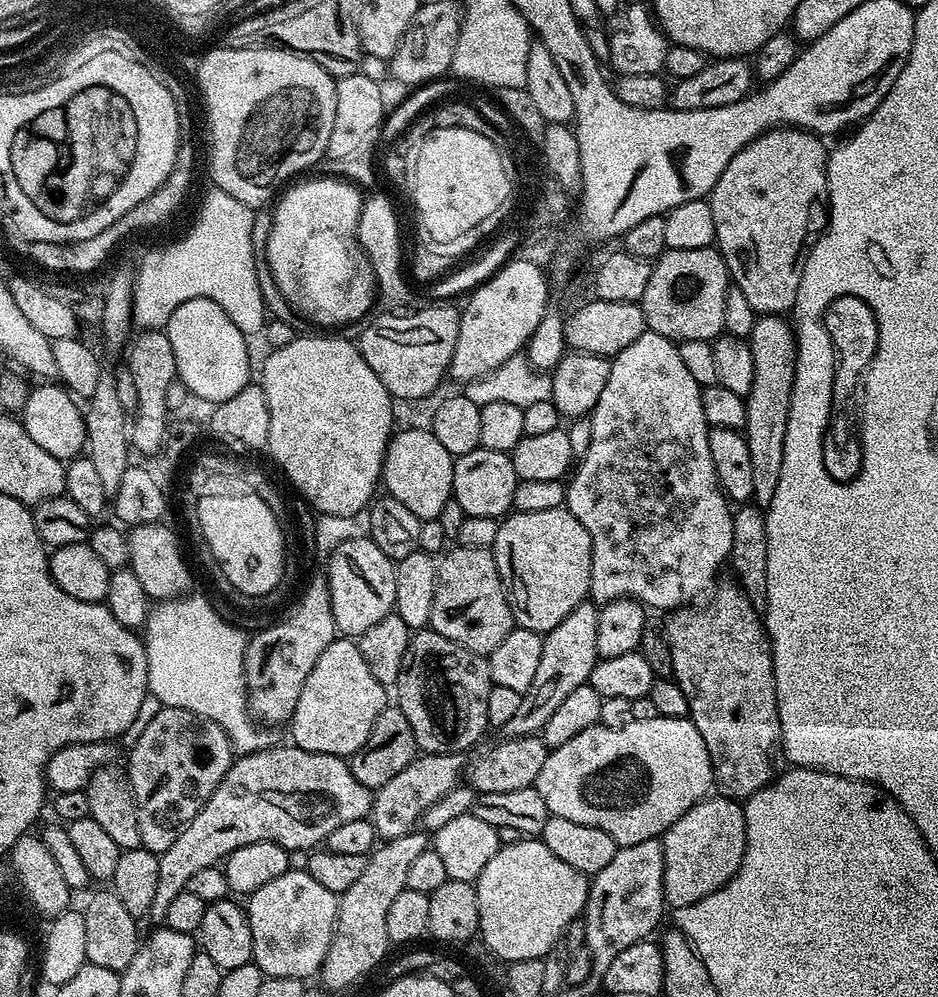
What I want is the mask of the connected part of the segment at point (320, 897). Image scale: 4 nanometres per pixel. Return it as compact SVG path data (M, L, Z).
M290 870L247 897L246 911L252 935L252 958L265 977L307 981L324 965L336 929L337 893L326 890L306 870Z

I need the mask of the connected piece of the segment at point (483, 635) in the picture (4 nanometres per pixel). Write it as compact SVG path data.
M453 547L439 557L436 566L436 589L432 607L431 631L458 642L466 650L487 657L489 652L510 634L514 627L508 593L500 581L496 559L487 548Z

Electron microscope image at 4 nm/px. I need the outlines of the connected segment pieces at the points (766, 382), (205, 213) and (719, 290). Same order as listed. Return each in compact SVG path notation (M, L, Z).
M757 315L753 330L747 337L754 354L754 386L746 398L745 422L742 429L750 446L754 494L756 507L766 510L774 502L774 490L782 474L782 450L786 447L786 422L790 418L790 394L798 379L796 370L796 333L787 324L783 315Z
M212 190L201 202L192 229L181 240L165 248L152 248L141 258L140 269L135 270L132 282L133 325L140 330L163 329L170 314L182 302L208 298L222 306L242 333L263 333L266 309L250 250L253 215L253 209L238 202L238 198Z
M715 247L699 248L698 250L667 249L652 264L650 282L646 282L646 290L638 301L644 311L644 323L647 331L662 334L673 342L685 340L716 339L725 331L724 319L726 318L726 298L730 287L728 267L724 256Z

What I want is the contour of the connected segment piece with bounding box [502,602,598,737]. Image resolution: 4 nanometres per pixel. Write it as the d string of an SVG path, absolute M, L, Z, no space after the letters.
M591 602L574 606L574 610L570 614L566 614L566 618L562 618L562 622L558 622L558 626L554 626L554 630L546 633L542 642L542 659L539 660L538 670L534 673L534 682L530 682L528 691L523 693L522 706L518 706L514 718L510 722L506 722L506 726L502 730L505 737L534 736L543 733L546 722L550 722L550 714L554 714L554 710L558 710L558 705L571 692L578 690L578 686L589 683L591 671L594 670L598 661L596 654L597 642L598 608L597 605Z

